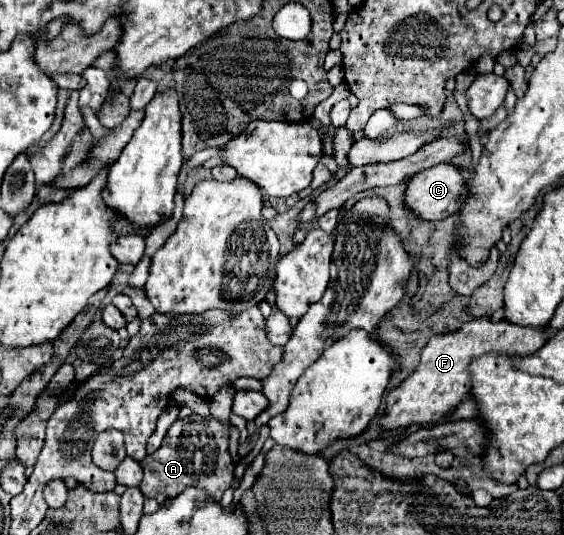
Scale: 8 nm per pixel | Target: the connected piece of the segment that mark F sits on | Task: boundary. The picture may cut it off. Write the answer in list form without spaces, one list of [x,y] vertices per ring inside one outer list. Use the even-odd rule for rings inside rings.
[[[478,317],[466,321],[460,329],[452,333],[434,335],[422,349],[422,361],[418,369],[386,399],[386,415],[380,419],[384,429],[408,427],[414,423],[432,423],[454,409],[470,393],[470,363],[488,353],[500,351],[508,355],[524,355],[538,351],[548,341],[548,327],[520,327],[506,319],[492,321],[490,317]]]

